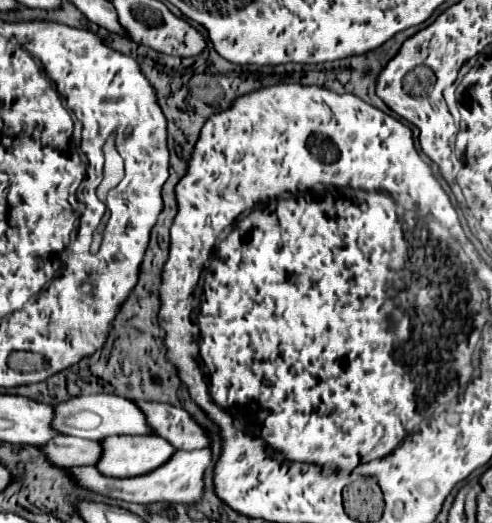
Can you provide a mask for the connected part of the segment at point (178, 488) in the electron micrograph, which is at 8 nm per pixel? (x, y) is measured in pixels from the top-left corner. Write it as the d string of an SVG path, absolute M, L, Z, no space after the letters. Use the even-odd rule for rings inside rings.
M199 449L199 451L177 451L171 461L167 461L163 467L155 469L149 475L131 477L131 479L113 479L101 475L95 467L73 467L69 469L73 477L87 489L97 491L101 495L109 495L113 499L129 501L129 503L197 503L203 499L205 491L205 471L211 467L213 453L211 449Z

